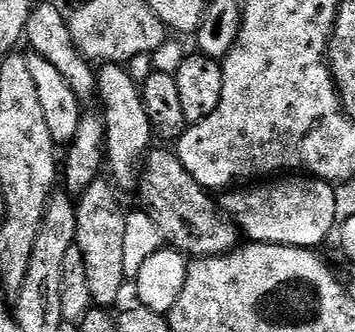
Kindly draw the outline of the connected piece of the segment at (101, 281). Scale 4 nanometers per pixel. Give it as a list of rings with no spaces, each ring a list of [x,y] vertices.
[[[93,182],[76,202],[76,244],[84,256],[84,266],[88,268],[88,288],[92,292],[92,303],[98,308],[113,307],[113,302],[122,294],[122,285],[128,281],[124,268],[124,228],[127,211],[122,210],[122,202],[118,199],[119,191],[107,182]]]

